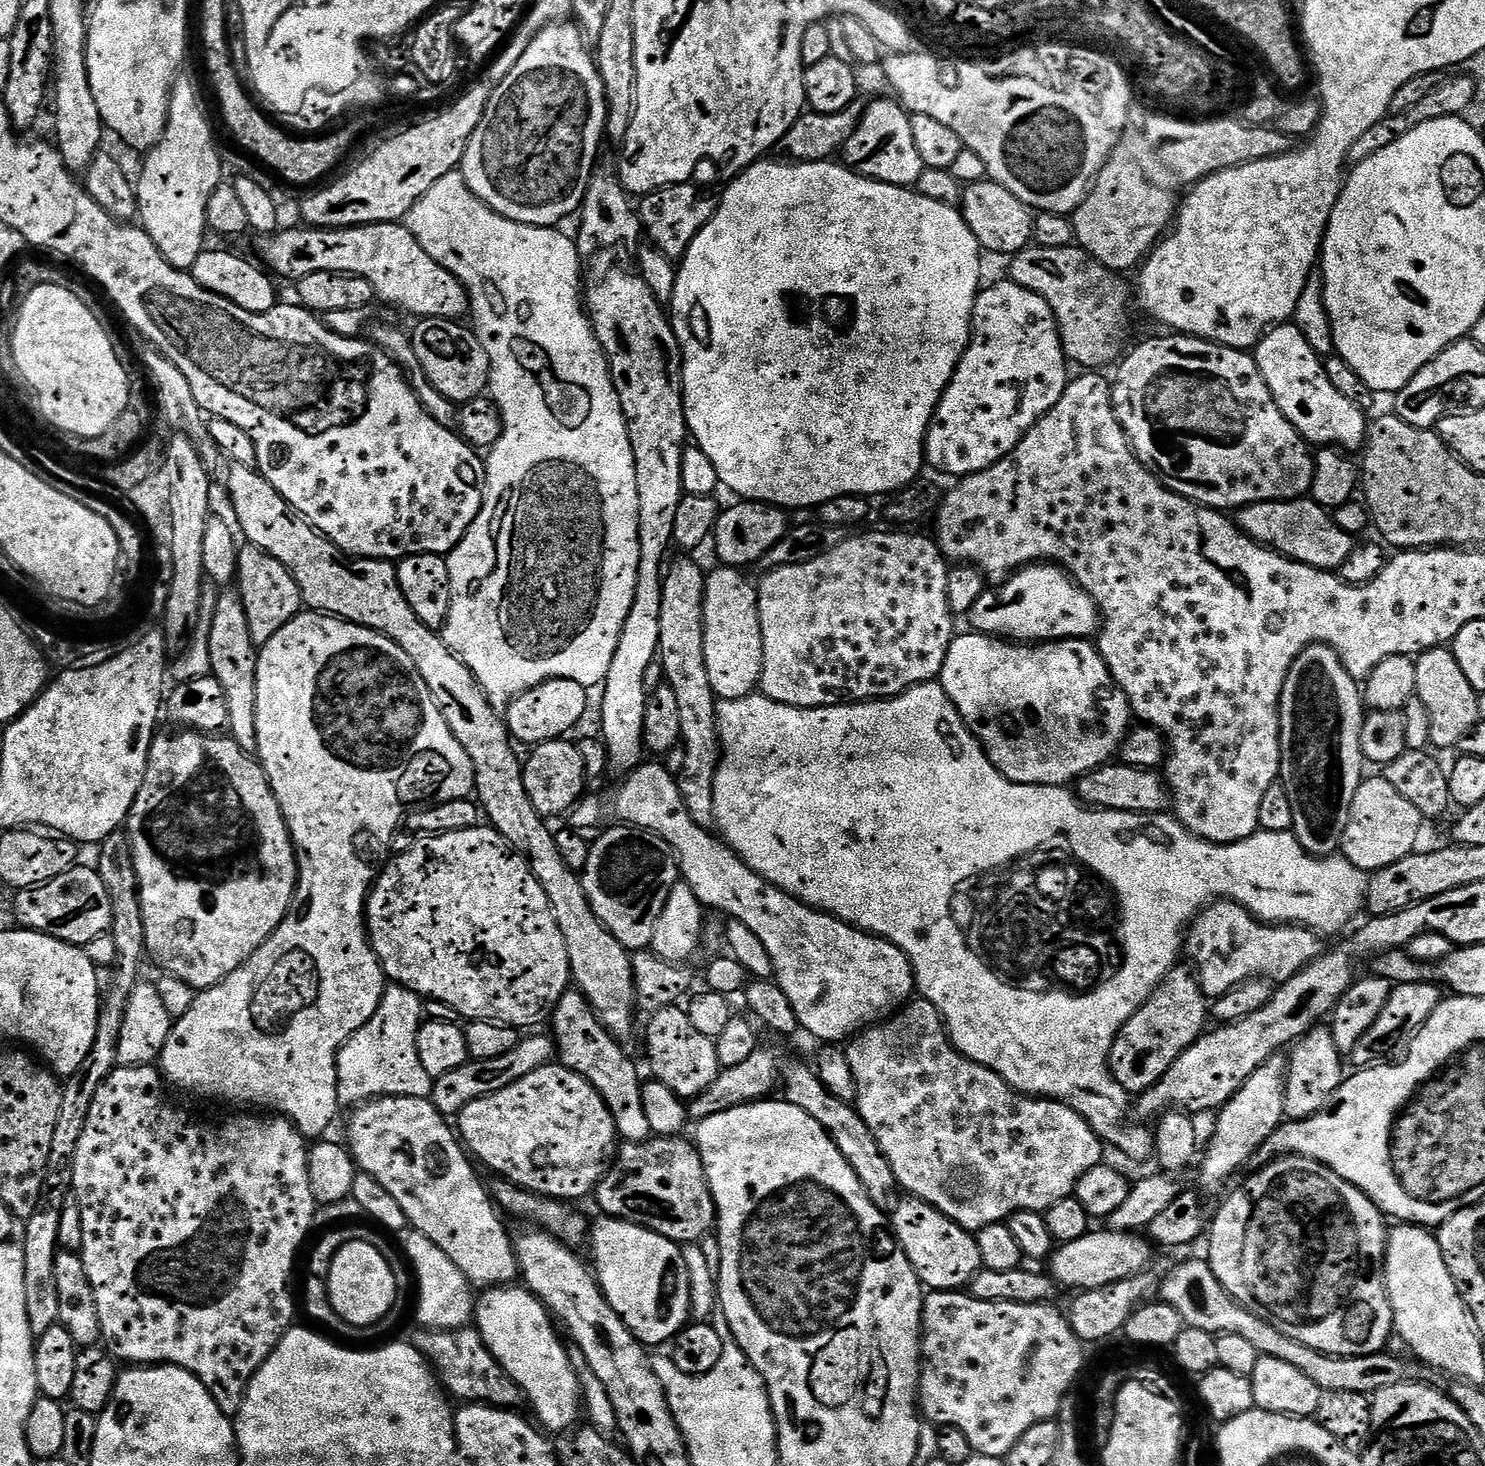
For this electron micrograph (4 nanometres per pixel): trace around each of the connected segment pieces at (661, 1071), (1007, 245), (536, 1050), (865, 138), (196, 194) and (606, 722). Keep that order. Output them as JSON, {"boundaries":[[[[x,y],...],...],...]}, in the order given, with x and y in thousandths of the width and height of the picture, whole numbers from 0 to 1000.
{"boundaries":[[[[460,687],[444,688],[436,694],[436,705],[434,709],[436,711],[436,726],[439,728],[438,733],[445,737],[454,746],[460,750],[467,750],[473,746],[484,735],[486,728],[484,724],[482,710],[475,708],[465,697]]],[[[663,121],[661,124],[648,126],[646,138],[646,148],[653,154],[653,160],[660,166],[663,173],[671,172],[673,175],[681,176],[696,166],[696,143],[689,139],[677,127]]],[[[361,705],[354,706],[347,711],[346,716],[341,716],[341,719],[338,719],[335,722],[327,722],[327,723],[319,723],[316,722],[313,726],[308,727],[308,730],[303,730],[303,733],[298,733],[293,735],[291,737],[291,747],[290,748],[292,754],[300,763],[309,762],[310,758],[314,754],[316,754],[316,752],[319,752],[322,749],[327,749],[330,746],[335,746],[335,744],[341,744],[341,741],[346,741],[346,738],[349,738],[349,735],[354,735],[354,733],[360,733],[360,730],[372,725],[372,707],[369,705],[367,705],[367,707],[358,706]]],[[[603,68],[589,69],[585,74],[582,73],[580,76],[576,87],[569,97],[567,102],[568,111],[578,120],[587,123],[605,128],[616,127],[623,114],[615,98],[615,91],[613,89],[613,83],[613,78],[609,72]]],[[[121,53],[116,58],[116,66],[113,70],[113,83],[110,87],[110,91],[108,96],[103,101],[100,102],[96,109],[97,113],[94,115],[94,123],[93,120],[93,122],[91,123],[92,137],[94,141],[94,152],[96,153],[97,158],[101,160],[104,168],[106,168],[109,176],[112,176],[112,179],[114,179],[114,181],[125,184],[131,183],[135,179],[135,172],[138,171],[139,169],[139,166],[137,166],[137,158],[139,159],[141,158],[140,149],[139,149],[139,138],[141,138],[141,132],[144,132],[144,130],[149,125],[149,120],[148,120],[148,104],[145,102],[145,94],[143,93],[143,85],[140,83],[140,76],[137,74],[137,67],[132,63],[132,57],[131,55]]],[[[404,183],[395,191],[395,212],[409,245],[409,254],[412,256],[412,260],[416,266],[424,296],[424,304],[427,307],[427,318],[430,326],[430,397],[427,400],[427,411],[424,413],[424,419],[422,419],[422,424],[416,435],[416,443],[413,443],[411,457],[408,457],[405,467],[407,473],[404,475],[403,501],[408,509],[409,527],[415,531],[420,531],[435,518],[434,496],[437,474],[434,471],[434,458],[443,450],[443,422],[446,422],[446,400],[448,389],[447,379],[449,378],[450,373],[453,373],[454,353],[457,351],[457,342],[462,337],[459,332],[459,310],[465,295],[461,284],[461,252],[458,245],[458,234],[448,208],[443,207],[440,201],[438,201],[438,195],[435,195],[435,192],[428,185]]]]}

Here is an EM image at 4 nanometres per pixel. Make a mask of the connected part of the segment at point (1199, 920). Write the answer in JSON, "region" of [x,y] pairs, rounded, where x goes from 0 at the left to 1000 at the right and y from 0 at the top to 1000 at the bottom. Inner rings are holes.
{"region":[[[824,613],[820,613],[818,615],[813,617],[805,628],[803,628],[799,636],[799,652],[801,652],[802,660],[804,661],[806,666],[808,667],[808,675],[811,676],[811,679],[814,681],[824,679],[828,675],[831,675],[834,672],[838,671],[840,668],[855,668],[857,672],[861,673],[865,671],[869,667],[871,667],[871,664],[874,664],[882,656],[885,656],[892,649],[893,645],[891,644],[890,639],[884,634],[877,632],[875,630],[853,630],[848,628],[846,625],[842,625],[836,617],[829,614]]]}

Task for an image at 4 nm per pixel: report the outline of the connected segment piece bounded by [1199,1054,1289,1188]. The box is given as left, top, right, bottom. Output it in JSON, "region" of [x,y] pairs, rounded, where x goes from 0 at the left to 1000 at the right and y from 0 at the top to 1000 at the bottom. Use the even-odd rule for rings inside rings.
{"region":[[[865,719],[857,720],[821,756],[818,762],[819,770],[816,772],[816,778],[813,784],[810,784],[808,794],[808,805],[813,810],[819,810],[824,805],[827,805],[835,796],[842,792],[844,787],[858,774],[858,771],[865,766],[866,738],[867,737],[868,721]],[[811,789],[811,792],[810,791]]]}

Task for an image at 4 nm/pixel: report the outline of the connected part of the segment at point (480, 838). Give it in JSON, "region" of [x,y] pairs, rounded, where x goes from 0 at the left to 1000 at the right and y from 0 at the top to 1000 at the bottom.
{"region":[[[321,563],[316,566],[306,566],[305,568],[298,568],[296,569],[286,569],[278,575],[276,580],[273,581],[267,581],[255,593],[253,602],[251,604],[251,607],[248,610],[248,615],[246,617],[246,630],[248,631],[248,642],[251,644],[251,647],[253,648],[253,652],[256,655],[256,658],[259,662],[259,666],[263,671],[270,671],[272,674],[275,674],[277,677],[280,677],[284,681],[290,681],[298,683],[300,686],[303,686],[306,689],[308,689],[308,692],[313,696],[317,697],[319,696],[331,696],[335,698],[341,698],[348,703],[358,703],[360,698],[364,698],[371,694],[372,689],[374,688],[374,684],[380,679],[380,677],[383,676],[384,669],[385,668],[385,660],[382,656],[381,651],[381,643],[378,640],[378,634],[376,634],[376,629],[372,623],[370,615],[368,613],[368,607],[365,607],[365,604],[362,602],[362,599],[360,599],[360,596],[357,593],[357,591],[353,587],[352,584],[343,578],[341,574],[341,572],[338,572],[338,569],[335,569],[334,565],[331,563]]]}

